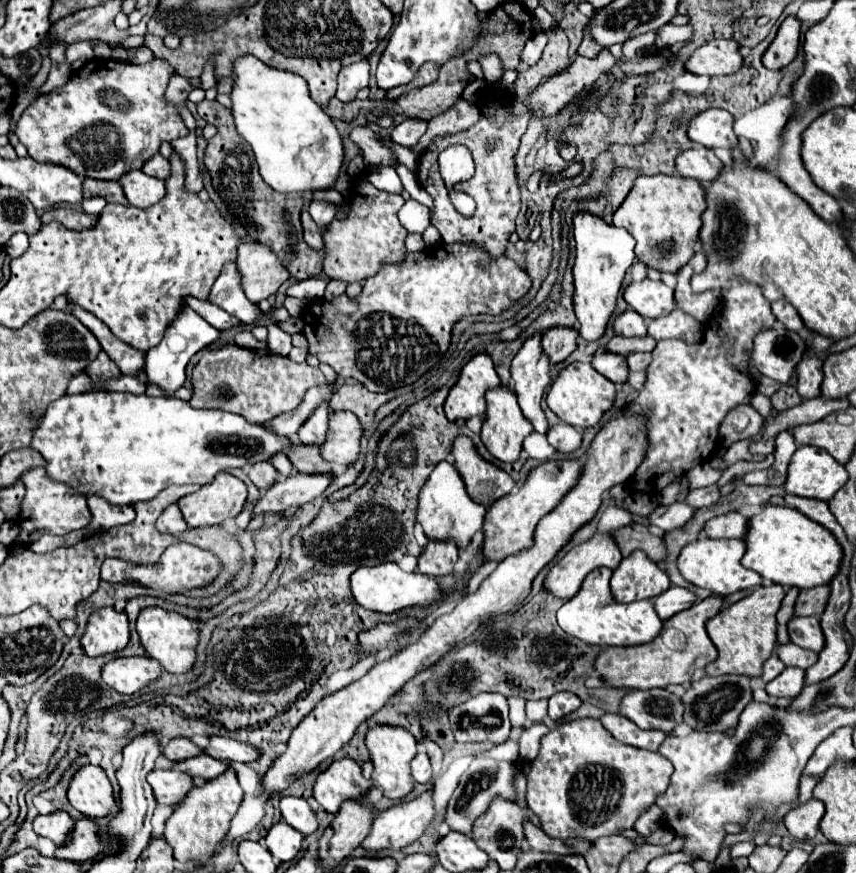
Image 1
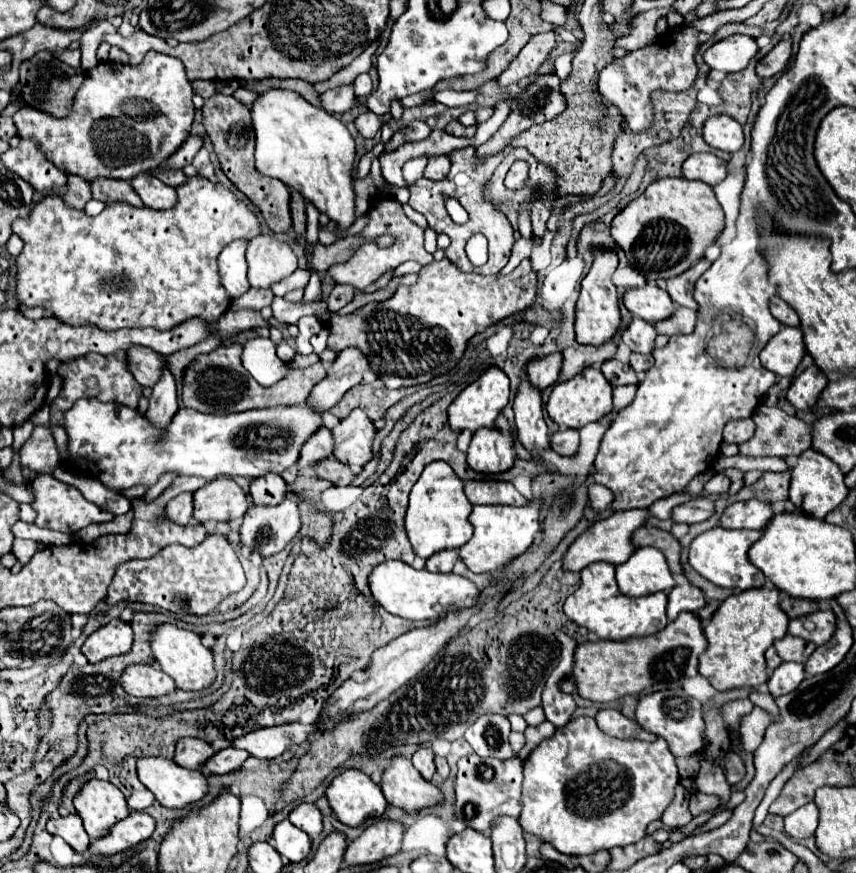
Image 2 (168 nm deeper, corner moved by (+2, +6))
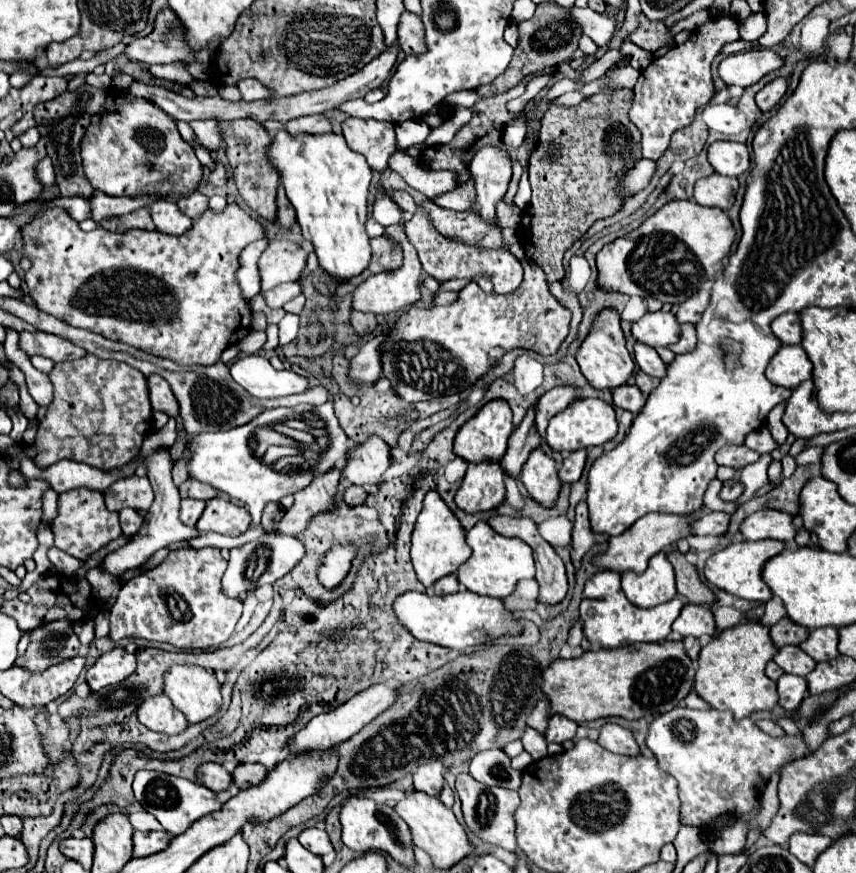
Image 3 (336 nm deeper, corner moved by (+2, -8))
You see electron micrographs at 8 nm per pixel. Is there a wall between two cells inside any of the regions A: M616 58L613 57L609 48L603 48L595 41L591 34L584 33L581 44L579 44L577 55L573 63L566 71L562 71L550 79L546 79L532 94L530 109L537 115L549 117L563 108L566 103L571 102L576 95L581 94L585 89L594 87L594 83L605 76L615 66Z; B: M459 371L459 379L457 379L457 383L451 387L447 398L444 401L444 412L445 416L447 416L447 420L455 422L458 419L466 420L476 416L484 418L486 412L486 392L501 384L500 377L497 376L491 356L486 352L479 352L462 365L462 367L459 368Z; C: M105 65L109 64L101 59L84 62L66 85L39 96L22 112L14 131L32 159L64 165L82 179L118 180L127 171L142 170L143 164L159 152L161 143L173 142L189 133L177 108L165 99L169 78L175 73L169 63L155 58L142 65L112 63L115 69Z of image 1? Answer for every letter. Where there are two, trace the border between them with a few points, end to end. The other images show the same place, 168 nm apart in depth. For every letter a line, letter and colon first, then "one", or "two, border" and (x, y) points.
A: two, border (603, 49), (592, 58), (577, 55)
B: one
C: one

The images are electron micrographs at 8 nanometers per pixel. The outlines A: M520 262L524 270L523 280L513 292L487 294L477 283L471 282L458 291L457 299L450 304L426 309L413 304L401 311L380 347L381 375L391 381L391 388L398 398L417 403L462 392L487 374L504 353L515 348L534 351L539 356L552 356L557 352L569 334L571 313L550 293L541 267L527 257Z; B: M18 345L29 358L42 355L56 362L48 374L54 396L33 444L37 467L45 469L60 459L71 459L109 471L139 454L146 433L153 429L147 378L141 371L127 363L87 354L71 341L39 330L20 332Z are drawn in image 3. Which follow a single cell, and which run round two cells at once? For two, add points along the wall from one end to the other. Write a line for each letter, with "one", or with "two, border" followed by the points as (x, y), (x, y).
A: one
B: two, border (87, 354), (75, 360), (56, 363)

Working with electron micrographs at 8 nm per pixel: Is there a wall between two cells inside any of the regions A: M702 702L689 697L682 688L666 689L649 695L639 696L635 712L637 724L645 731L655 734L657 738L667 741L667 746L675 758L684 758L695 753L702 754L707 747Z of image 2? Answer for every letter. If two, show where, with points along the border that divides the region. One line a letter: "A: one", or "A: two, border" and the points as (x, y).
A: one

